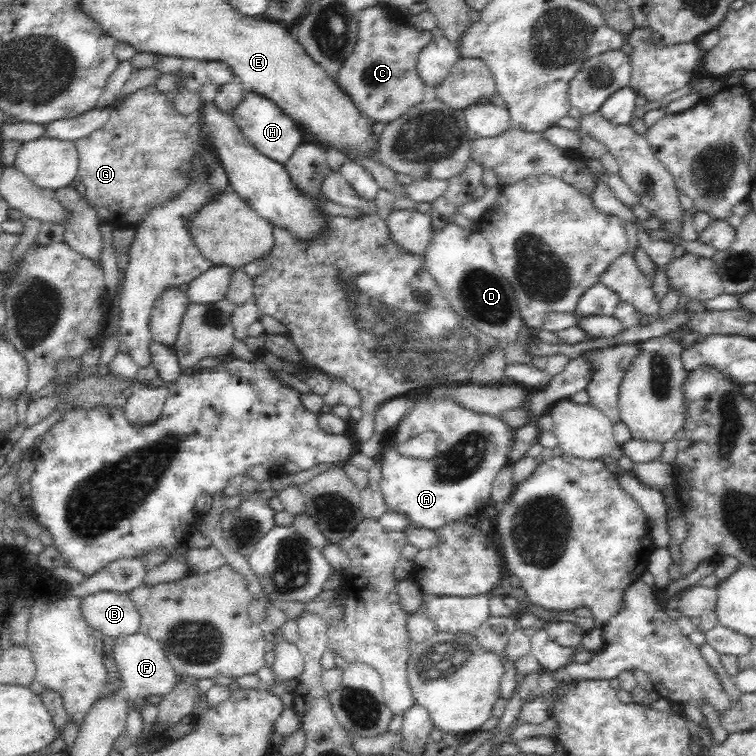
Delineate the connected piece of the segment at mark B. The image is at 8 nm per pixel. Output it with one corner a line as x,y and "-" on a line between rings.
102,590
82,597
80,607
86,622
110,638
138,634
142,624
138,609
126,593

